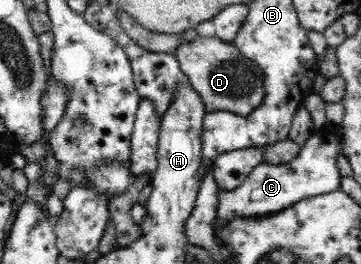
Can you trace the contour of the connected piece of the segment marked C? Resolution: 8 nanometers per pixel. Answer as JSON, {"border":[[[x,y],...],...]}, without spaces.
{"border":[[[327,124],[322,129],[314,130],[308,136],[296,158],[290,162],[257,164],[238,188],[220,189],[218,192],[218,208],[216,208],[216,218],[213,224],[214,233],[224,233],[228,228],[228,220],[236,216],[271,215],[280,209],[296,204],[299,200],[337,191],[340,188],[342,174],[336,165],[336,156],[342,153],[342,148],[342,128]]]}

